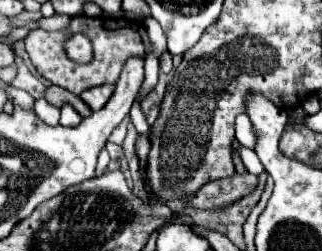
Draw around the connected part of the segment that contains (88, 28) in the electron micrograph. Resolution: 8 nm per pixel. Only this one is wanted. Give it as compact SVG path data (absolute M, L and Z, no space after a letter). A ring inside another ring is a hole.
M77 16L67 30L63 32L47 32L47 30L33 30L25 36L25 48L29 52L29 58L37 72L47 78L51 84L57 84L61 88L67 88L73 94L81 94L87 88L93 86L103 86L103 84L117 84L121 68L125 66L125 60L129 56L141 56L145 58L153 46L147 36L147 30L141 22L133 20L121 20L121 18L109 18L109 16L99 16L99 18L89 18L89 16ZM75 34L85 34L91 44L93 44L93 60L87 64L73 62L67 52L65 52L65 40Z

